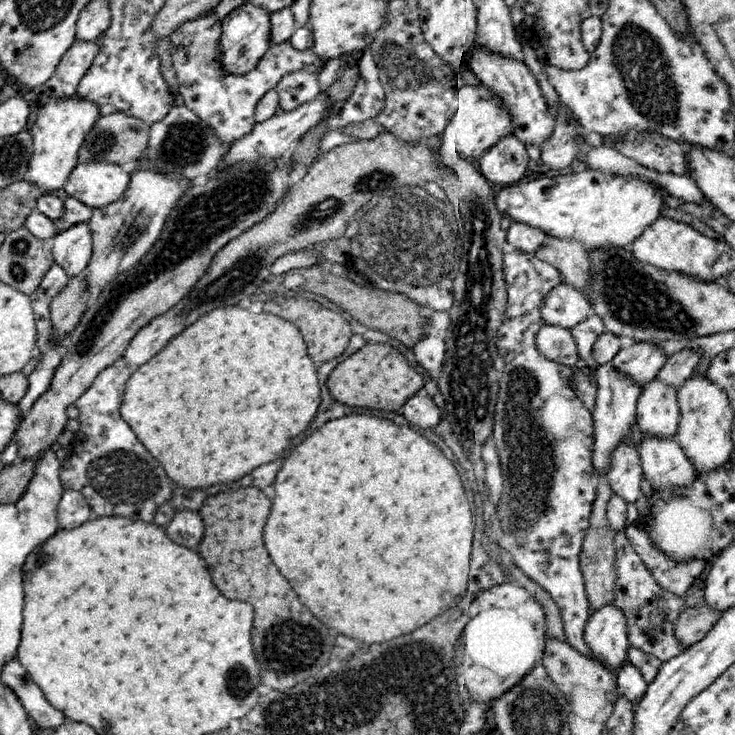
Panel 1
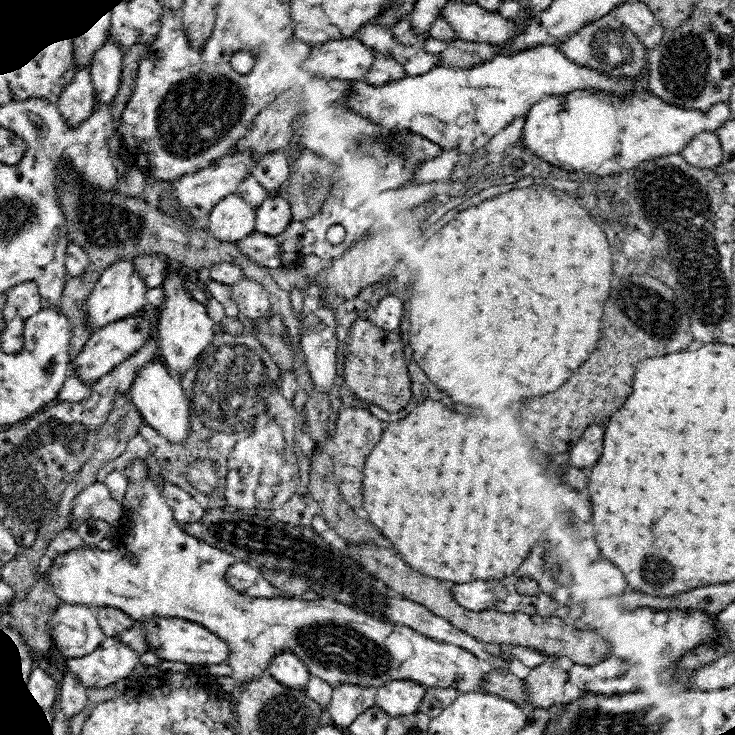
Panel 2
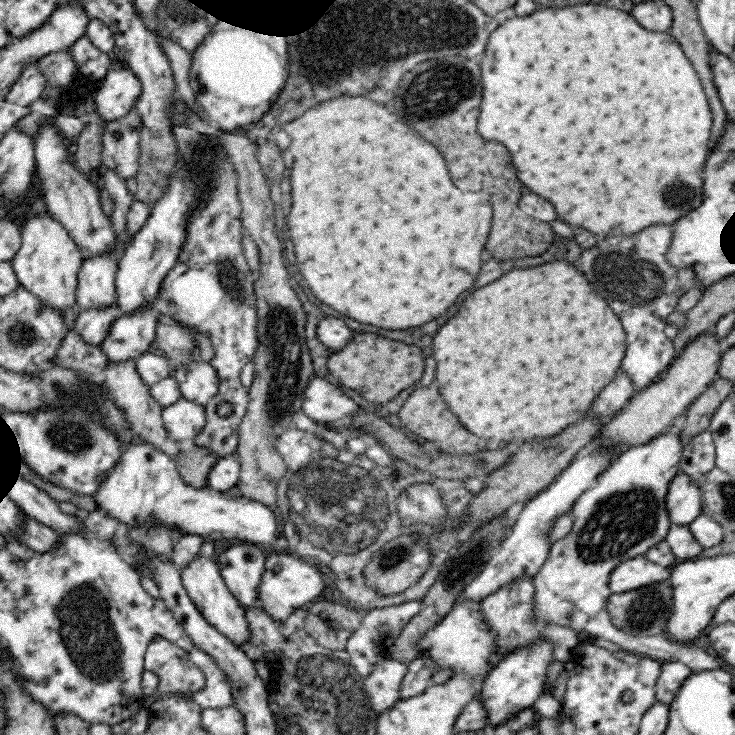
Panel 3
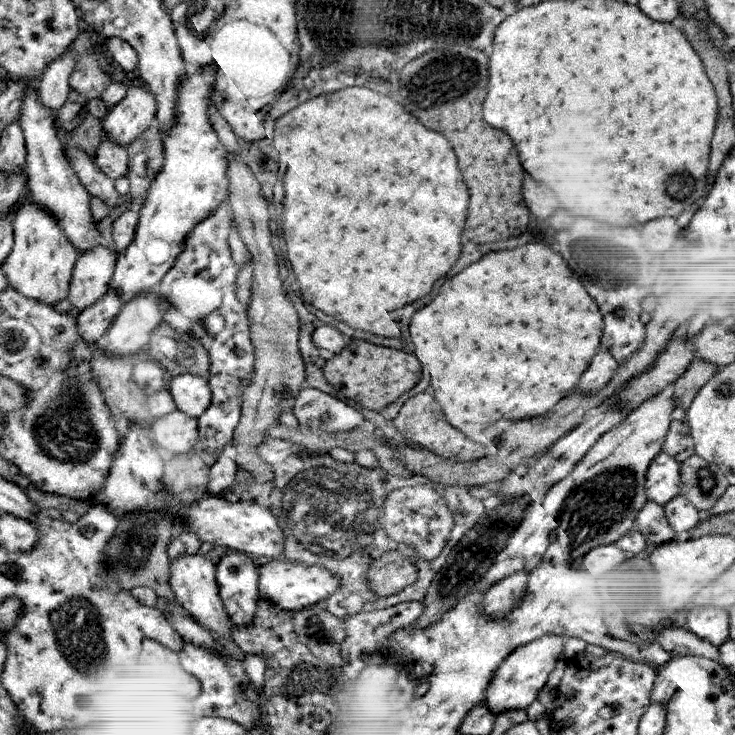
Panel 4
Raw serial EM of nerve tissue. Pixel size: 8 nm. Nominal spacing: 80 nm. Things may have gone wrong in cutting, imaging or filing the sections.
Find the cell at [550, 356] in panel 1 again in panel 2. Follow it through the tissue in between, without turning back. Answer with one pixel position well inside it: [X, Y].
[274, 217]

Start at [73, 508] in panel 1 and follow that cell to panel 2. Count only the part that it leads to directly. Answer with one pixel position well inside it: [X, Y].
[603, 581]

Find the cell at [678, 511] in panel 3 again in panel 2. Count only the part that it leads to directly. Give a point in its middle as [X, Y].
[399, 699]

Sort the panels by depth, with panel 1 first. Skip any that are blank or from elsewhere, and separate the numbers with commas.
1, 3, 4, 2

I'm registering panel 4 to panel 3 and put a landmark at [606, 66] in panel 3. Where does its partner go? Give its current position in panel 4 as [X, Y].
[613, 58]

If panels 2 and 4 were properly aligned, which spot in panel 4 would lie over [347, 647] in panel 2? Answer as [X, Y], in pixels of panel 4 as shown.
[596, 498]

